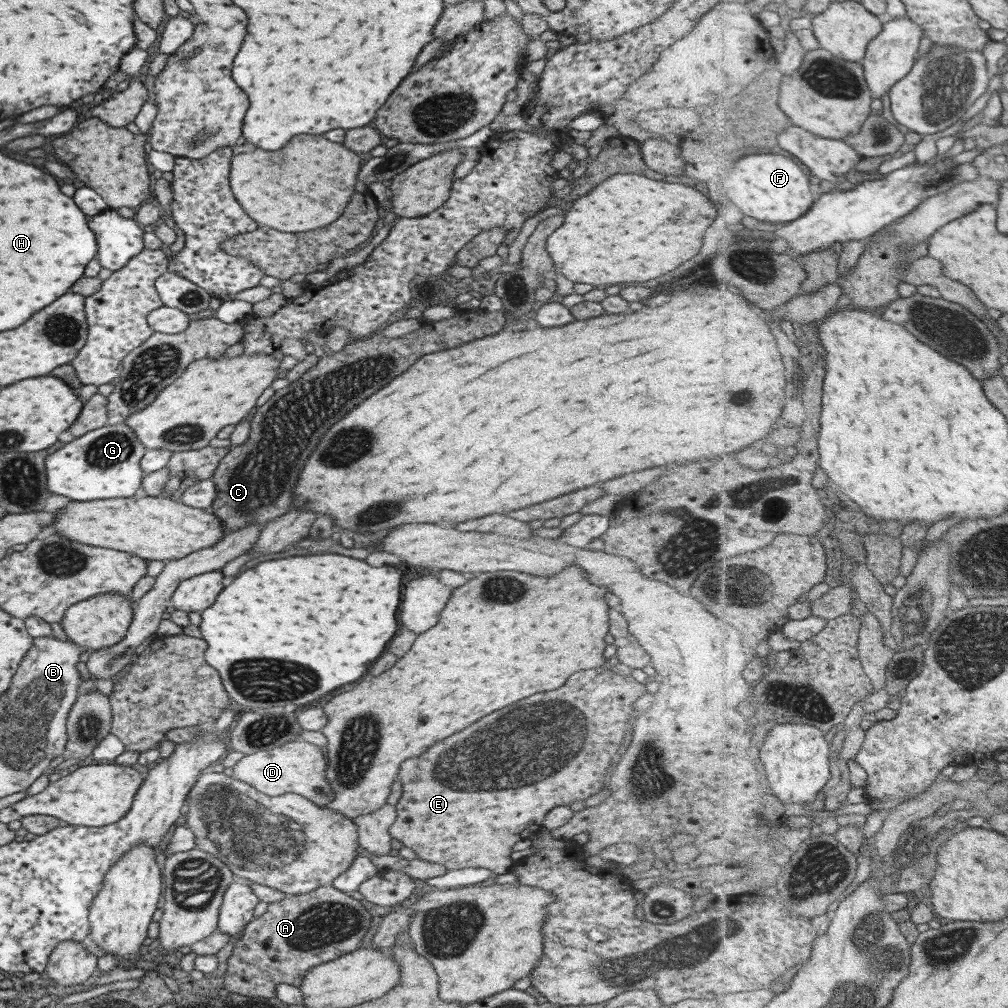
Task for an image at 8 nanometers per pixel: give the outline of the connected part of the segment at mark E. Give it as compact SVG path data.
M603 666L581 670L570 674L567 681L556 690L539 692L535 696L529 696L525 700L515 702L513 706L505 706L505 708L481 718L479 722L471 724L463 732L457 732L445 740L440 740L440 742L433 744L425 754L411 758L411 760L405 760L399 766L396 778L401 782L401 796L394 806L396 818L389 828L389 835L401 842L402 846L411 848L416 854L415 858L441 864L446 870L485 868L493 871L496 875L508 872L513 862L509 858L511 846L515 842L529 837L534 829L541 829L545 814L549 810L557 806L568 807L575 800L583 801L585 798L597 794L603 788L609 768L611 768L611 760L615 760L615 756L619 756L619 748L625 742L631 720L637 716L633 709L633 703L645 694L644 686L636 682L631 676L613 673L609 668Z

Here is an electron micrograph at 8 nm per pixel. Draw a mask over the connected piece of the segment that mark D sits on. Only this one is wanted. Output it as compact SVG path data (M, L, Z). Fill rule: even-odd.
M300 739L286 743L273 749L261 749L258 752L244 755L234 766L232 774L235 780L251 785L256 791L271 797L281 794L293 793L313 804L325 807L333 800L331 788L327 788L327 780L323 778L325 770L325 758L321 748L301 742Z

